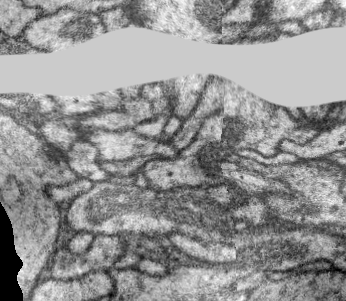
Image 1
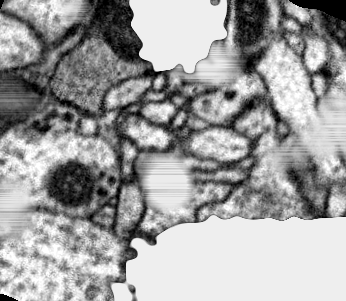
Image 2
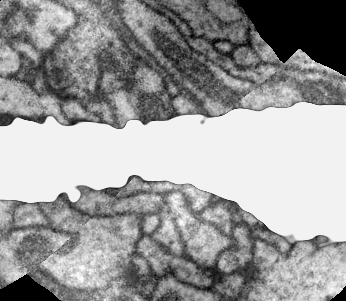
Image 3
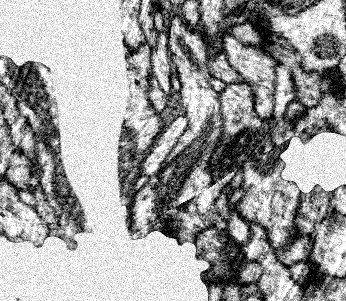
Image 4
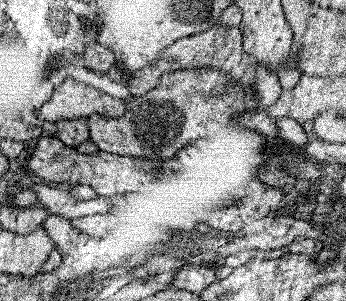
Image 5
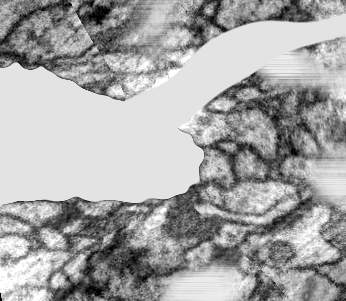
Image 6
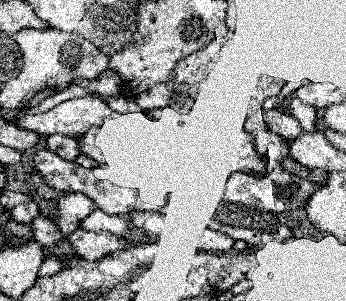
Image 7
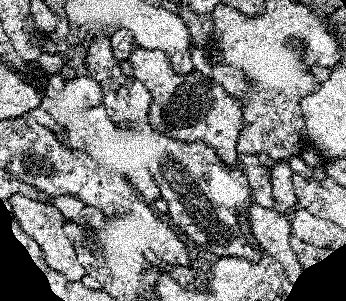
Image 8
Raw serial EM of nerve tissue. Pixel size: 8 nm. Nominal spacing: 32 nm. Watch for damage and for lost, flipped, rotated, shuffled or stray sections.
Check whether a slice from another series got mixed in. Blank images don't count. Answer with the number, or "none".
2

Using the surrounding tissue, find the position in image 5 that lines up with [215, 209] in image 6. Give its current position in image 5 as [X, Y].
[110, 91]

